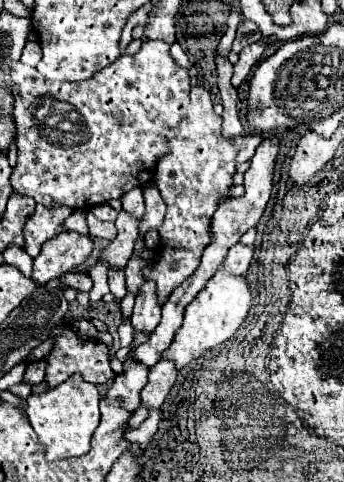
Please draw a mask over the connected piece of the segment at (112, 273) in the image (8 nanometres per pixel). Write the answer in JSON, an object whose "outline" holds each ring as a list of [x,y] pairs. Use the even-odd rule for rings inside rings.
{"outline":[[[110,269],[108,271],[108,285],[110,291],[116,295],[116,301],[122,301],[122,297],[126,295],[126,279],[124,279],[124,269]]]}

